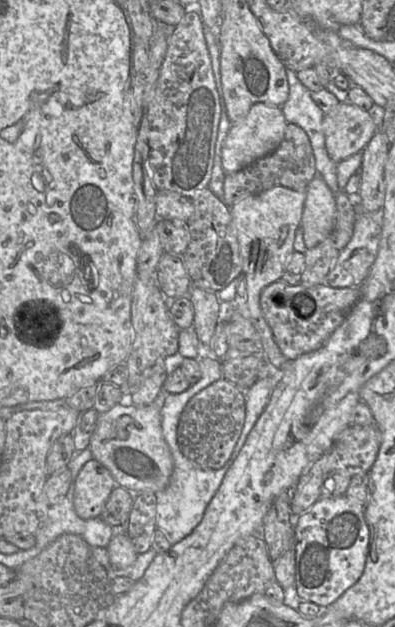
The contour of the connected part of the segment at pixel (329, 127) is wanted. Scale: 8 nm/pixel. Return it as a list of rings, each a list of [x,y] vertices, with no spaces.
[[[339,103],[324,115],[322,128],[330,158],[339,163],[362,153],[379,126],[377,118],[352,103]]]

